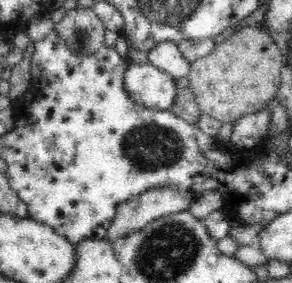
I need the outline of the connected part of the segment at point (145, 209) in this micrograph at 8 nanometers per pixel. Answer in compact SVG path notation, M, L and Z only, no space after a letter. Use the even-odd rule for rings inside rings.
M168 188L145 190L143 194L117 205L115 219L107 229L106 239L112 243L127 234L135 234L164 216L188 210L195 199L195 196L183 196Z

